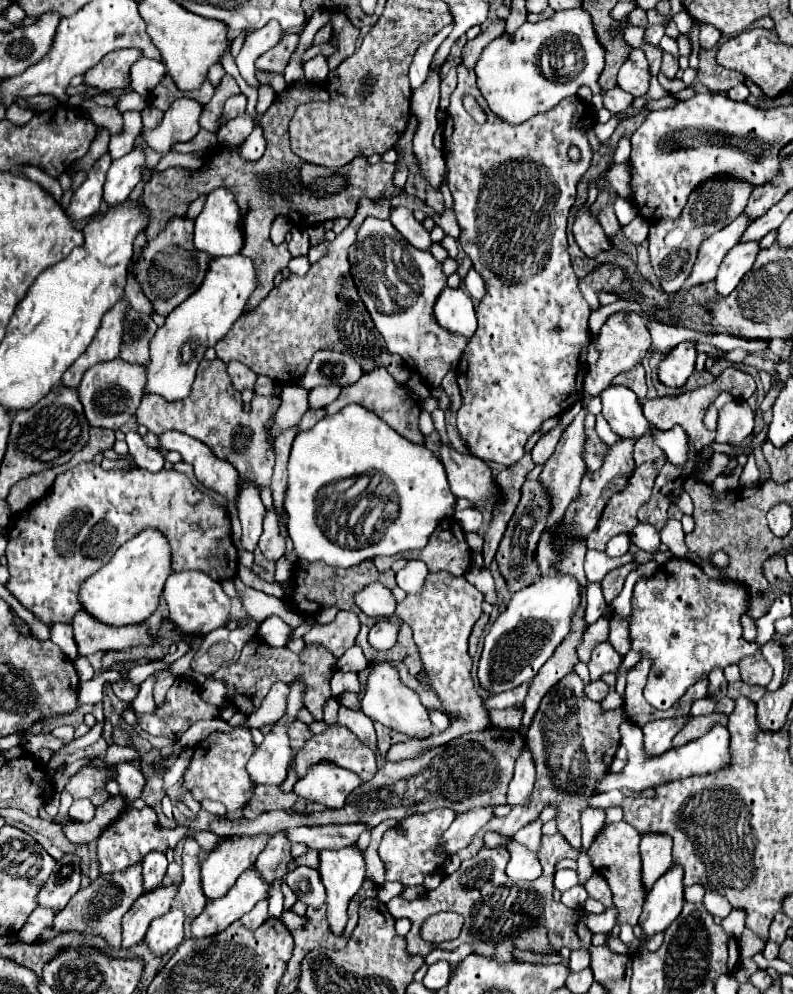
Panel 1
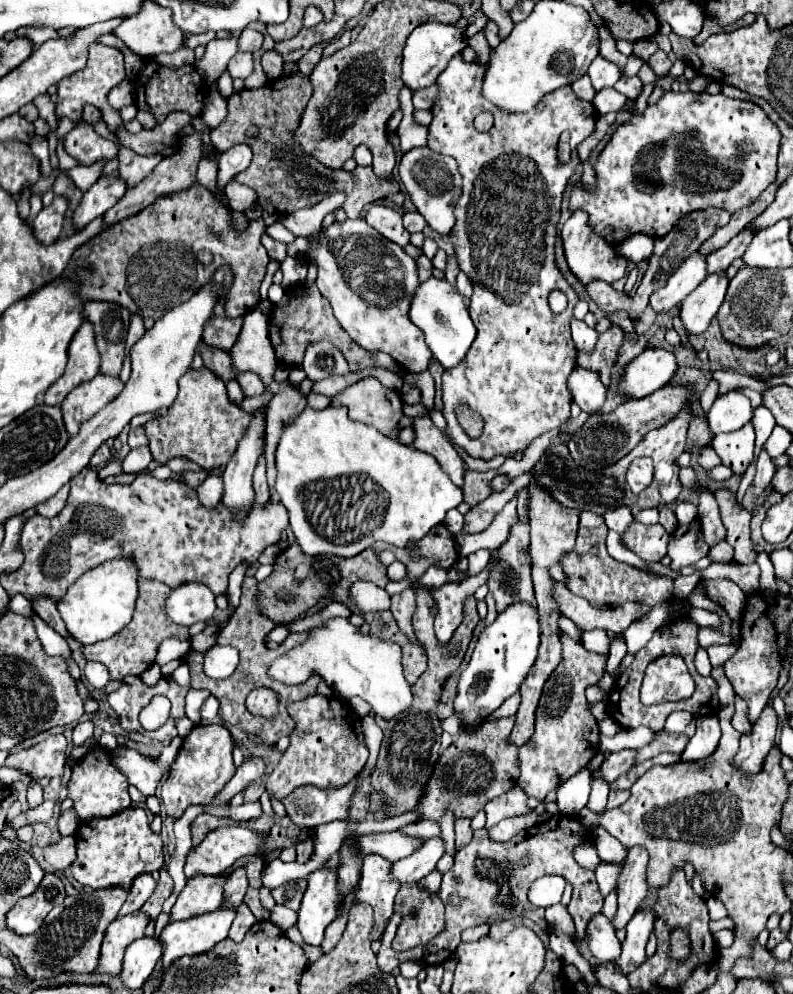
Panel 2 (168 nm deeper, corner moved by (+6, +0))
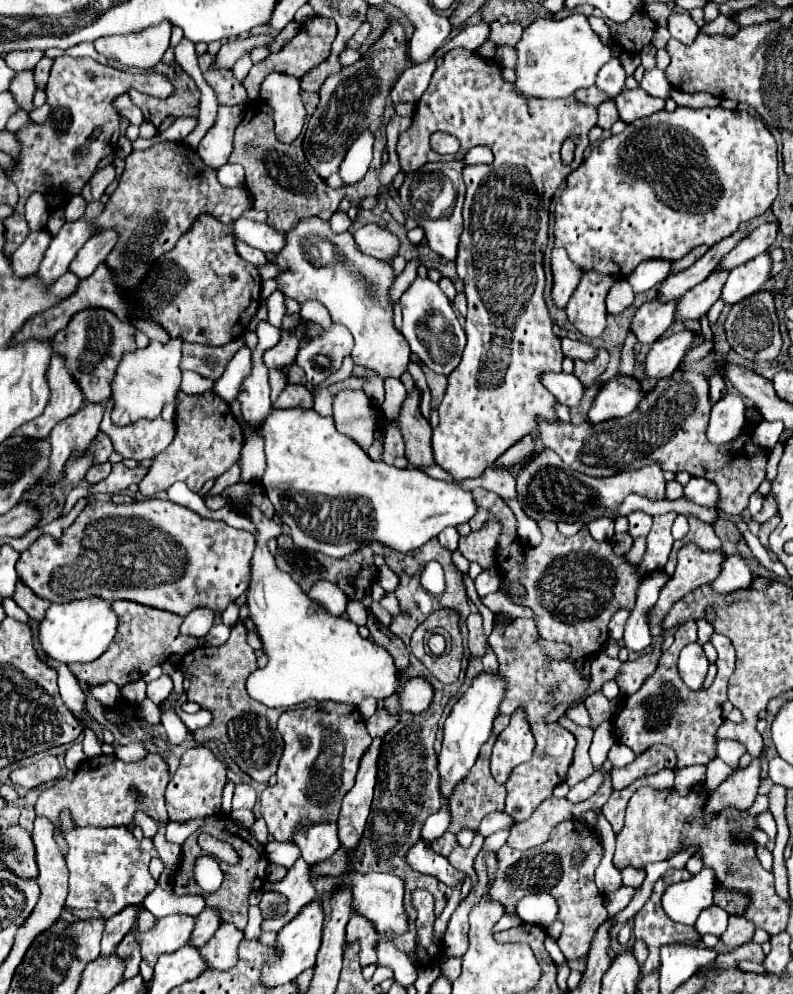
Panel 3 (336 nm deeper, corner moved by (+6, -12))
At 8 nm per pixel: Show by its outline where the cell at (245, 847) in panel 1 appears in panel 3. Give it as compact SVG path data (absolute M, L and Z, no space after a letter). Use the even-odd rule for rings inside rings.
M172 914L160 918L152 930L138 936L142 946L142 960L154 966L160 954L174 952L176 948L188 944L194 932L194 924L196 918L188 914Z

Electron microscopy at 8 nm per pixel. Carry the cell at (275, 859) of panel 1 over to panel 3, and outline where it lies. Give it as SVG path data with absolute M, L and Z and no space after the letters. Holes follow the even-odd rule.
M206 906L202 910L202 914L196 918L196 932L192 932L192 944L196 946L204 946L220 928L222 920L220 920L220 910L218 908L210 908Z

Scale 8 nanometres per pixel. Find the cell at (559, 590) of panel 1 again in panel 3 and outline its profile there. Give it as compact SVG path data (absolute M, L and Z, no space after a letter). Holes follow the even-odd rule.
M498 670L482 672L472 680L468 690L454 704L450 716L444 722L444 740L442 740L442 750L438 752L438 770L440 770L440 782L442 782L444 796L452 794L454 786L460 780L464 780L464 776L470 772L472 764L476 762L476 756L482 744L492 734L492 724L494 724L494 718L500 714L500 704L506 696L506 690L508 690L508 682Z

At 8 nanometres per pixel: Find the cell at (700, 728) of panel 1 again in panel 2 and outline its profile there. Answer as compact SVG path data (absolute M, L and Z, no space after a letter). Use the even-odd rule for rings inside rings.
M658 732L648 746L644 746L644 748L640 748L640 750L636 752L636 762L654 758L654 756L658 756L658 754L662 754L662 752L676 752L676 754L680 754L680 752L684 752L686 744L688 744L688 738L686 738L684 734Z

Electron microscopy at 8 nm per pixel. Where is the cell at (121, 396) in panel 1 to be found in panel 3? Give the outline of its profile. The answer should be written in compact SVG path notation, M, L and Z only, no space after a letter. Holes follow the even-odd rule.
M84 404L76 414L68 416L50 432L52 444L52 466L50 466L50 480L58 480L64 470L68 456L74 450L86 450L88 444L96 438L100 430L100 422L104 416L104 404Z

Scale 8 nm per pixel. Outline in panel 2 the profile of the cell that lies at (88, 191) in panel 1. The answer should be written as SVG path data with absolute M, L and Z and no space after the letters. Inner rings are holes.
M56 196L54 202L50 206L42 208L40 214L32 220L32 232L44 246L48 246L60 238L64 212L66 212L66 198Z

